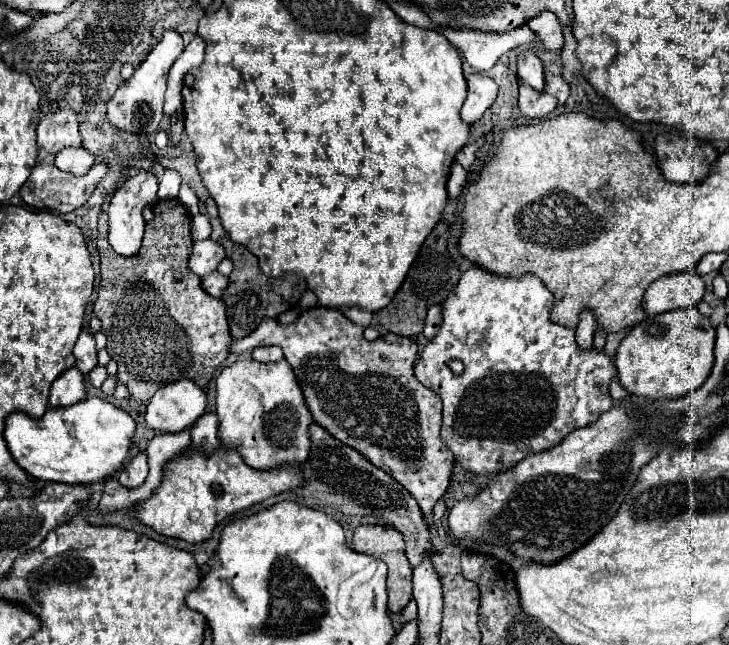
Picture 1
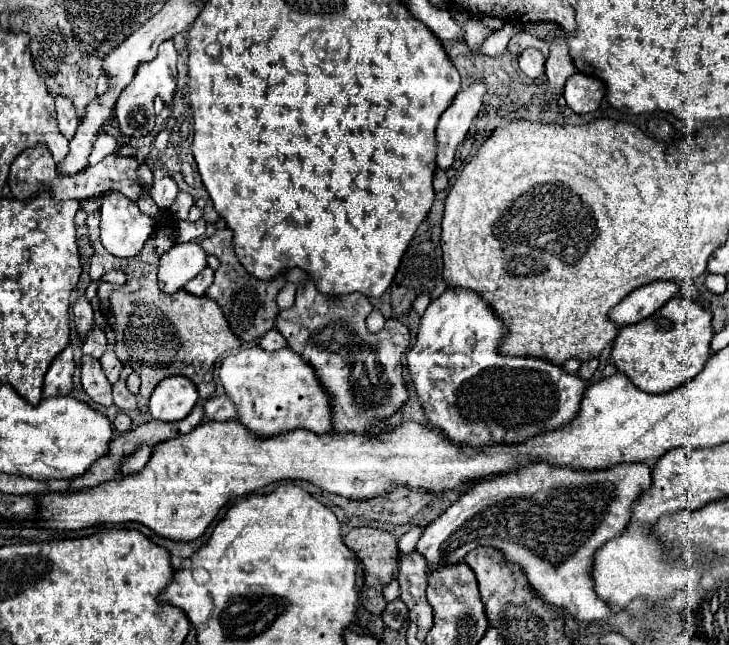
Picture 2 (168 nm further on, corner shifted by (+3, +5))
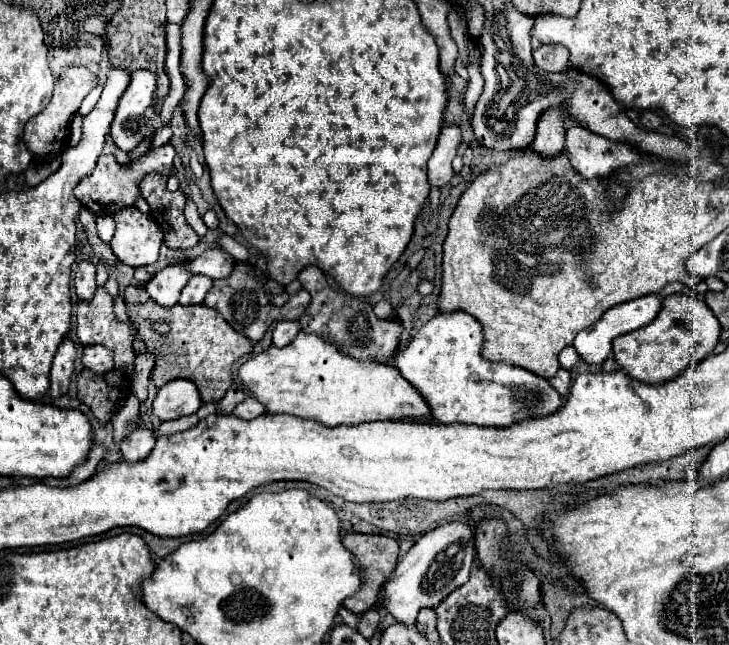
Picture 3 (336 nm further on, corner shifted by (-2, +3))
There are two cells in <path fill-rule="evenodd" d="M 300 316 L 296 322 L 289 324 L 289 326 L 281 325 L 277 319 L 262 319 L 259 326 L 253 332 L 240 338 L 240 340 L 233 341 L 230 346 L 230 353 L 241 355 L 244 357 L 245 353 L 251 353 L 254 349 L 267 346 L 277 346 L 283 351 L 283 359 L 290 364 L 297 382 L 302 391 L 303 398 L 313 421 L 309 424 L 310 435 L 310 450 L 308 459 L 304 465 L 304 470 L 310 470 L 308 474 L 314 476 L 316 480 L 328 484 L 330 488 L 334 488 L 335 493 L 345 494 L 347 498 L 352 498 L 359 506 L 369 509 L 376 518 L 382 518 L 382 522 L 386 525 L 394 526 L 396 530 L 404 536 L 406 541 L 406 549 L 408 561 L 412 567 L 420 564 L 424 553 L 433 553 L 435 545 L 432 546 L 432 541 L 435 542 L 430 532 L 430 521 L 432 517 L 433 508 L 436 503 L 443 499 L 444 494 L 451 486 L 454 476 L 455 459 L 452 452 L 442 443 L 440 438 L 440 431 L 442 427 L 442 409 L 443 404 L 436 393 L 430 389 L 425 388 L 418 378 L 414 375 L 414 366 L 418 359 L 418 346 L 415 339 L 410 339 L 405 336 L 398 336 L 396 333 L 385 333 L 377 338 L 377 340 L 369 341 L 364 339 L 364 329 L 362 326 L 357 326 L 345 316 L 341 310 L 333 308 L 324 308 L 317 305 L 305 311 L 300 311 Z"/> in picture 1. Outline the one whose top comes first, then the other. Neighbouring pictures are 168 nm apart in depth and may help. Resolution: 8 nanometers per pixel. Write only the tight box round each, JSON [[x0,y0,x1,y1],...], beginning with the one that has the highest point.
[[230,305,455,522],[303,421,435,567]]

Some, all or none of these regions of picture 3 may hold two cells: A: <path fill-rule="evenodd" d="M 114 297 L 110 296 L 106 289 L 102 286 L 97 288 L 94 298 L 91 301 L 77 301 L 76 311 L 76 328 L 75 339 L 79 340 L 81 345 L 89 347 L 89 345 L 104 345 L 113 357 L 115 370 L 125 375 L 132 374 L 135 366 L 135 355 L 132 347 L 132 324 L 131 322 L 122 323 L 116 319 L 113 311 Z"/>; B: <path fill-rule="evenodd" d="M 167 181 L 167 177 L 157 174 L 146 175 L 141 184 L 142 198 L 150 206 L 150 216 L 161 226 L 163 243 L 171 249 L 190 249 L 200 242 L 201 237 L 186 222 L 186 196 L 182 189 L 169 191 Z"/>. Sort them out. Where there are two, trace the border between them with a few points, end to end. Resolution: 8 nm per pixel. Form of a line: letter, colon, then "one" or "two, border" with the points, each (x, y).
A: one
B: one

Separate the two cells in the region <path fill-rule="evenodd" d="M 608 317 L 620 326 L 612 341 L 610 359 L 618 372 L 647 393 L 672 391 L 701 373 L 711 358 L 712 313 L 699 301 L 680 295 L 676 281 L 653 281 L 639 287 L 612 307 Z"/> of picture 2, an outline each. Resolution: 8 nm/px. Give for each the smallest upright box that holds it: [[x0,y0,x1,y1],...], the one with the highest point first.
[[608,281,680,327],[610,295,712,394]]

